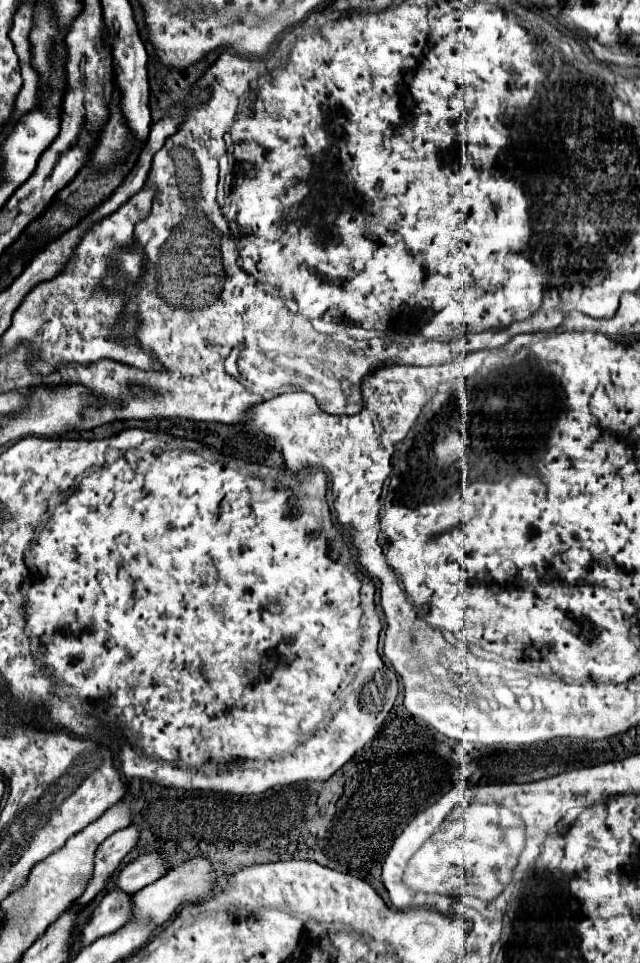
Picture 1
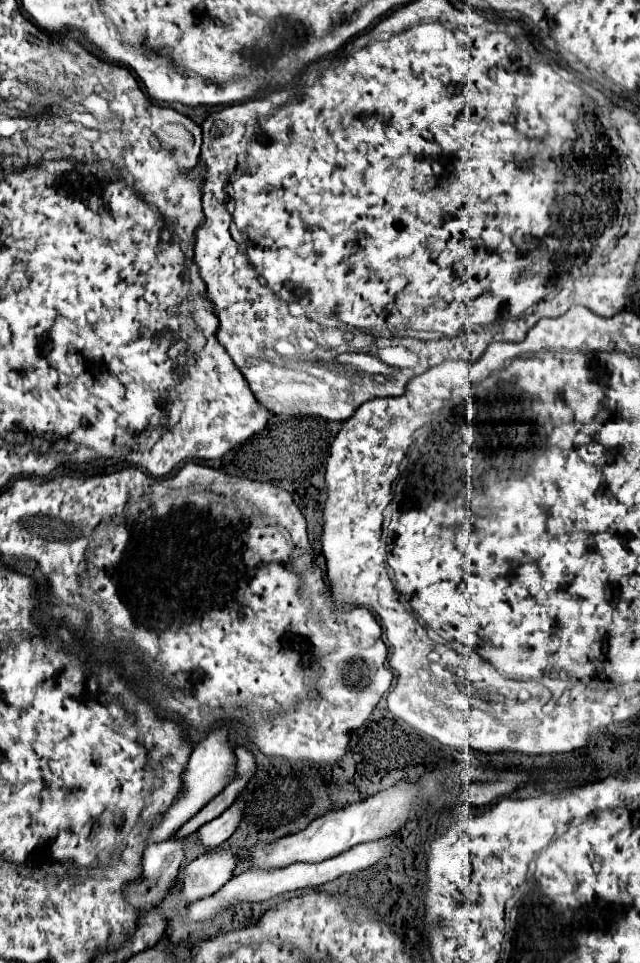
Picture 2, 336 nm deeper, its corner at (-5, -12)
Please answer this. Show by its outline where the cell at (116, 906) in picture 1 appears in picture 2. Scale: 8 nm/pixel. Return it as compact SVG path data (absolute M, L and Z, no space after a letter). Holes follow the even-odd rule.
M211 851L189 865L183 867L179 879L181 879L181 899L191 903L199 897L215 893L219 887L223 887L235 869L235 851Z

